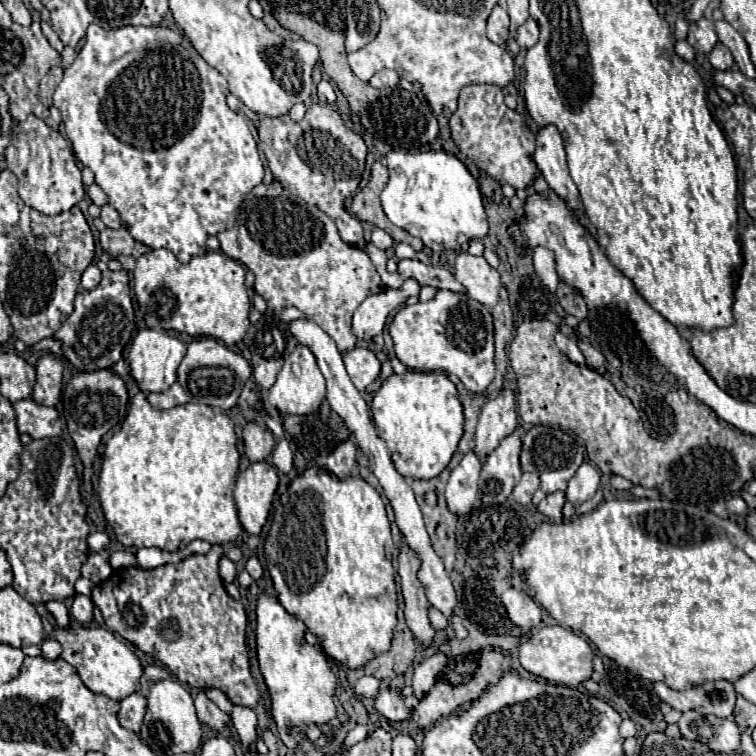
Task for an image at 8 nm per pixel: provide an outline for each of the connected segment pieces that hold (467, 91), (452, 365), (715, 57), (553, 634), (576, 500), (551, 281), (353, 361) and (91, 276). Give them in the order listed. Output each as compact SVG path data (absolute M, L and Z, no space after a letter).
M468 85L460 91L458 109L448 119L450 137L458 151L472 159L478 169L484 169L498 183L508 183L514 189L526 189L532 185L538 167L530 159L534 153L536 135L526 127L524 117L512 111L504 103L504 93L494 85Z
M438 289L436 297L430 301L418 301L414 305L404 305L390 325L390 335L394 339L396 357L410 369L416 371L446 371L456 375L472 393L482 393L494 379L494 333L492 315L488 307L470 299L466 293L456 293L448 289Z
M718 41L716 47L710 51L708 59L710 59L712 67L718 69L718 71L728 71L728 69L734 67L734 59L732 59L730 49L728 49L724 43L720 43L720 41Z
M552 625L552 627L542 627L542 629L534 631L526 641L522 641L518 659L526 671L530 671L538 677L544 677L550 683L578 687L582 681L590 679L590 675L592 675L594 651L588 645L588 641L584 637L576 635L572 629Z
M582 463L582 467L576 471L576 475L568 481L566 489L566 501L572 505L580 505L594 497L594 493L600 487L600 473L592 463Z
M536 247L532 259L534 259L534 271L536 271L536 275L540 277L542 285L544 285L550 293L556 293L560 279L558 279L558 273L556 273L554 253L552 253L552 251L546 251L544 247Z
M360 345L344 353L344 365L358 391L364 391L380 375L378 357L370 349Z
M88 265L88 269L82 275L82 283L80 285L84 289L94 289L98 283L100 283L100 269L96 265Z

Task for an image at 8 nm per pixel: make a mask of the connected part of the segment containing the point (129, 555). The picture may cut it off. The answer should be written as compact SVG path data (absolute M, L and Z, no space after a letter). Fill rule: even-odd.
M114 551L110 555L110 565L112 565L112 569L132 567L132 565L136 565L136 555L132 551Z

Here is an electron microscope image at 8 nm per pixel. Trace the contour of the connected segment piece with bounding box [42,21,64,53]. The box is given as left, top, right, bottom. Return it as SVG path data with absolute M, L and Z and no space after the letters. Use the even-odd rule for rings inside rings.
M42 21L42 33L44 33L44 37L48 39L50 45L56 49L59 53L64 49L63 43L60 41L58 35L52 31L52 27L48 25L48 23L44 23Z

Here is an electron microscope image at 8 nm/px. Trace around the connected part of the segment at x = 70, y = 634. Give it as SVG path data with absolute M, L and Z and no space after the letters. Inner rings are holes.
M56 627L52 637L56 641L60 641L60 645L64 647L60 657L78 671L78 675L82 677L86 687L90 687L90 691L102 693L102 695L108 695L110 699L120 701L140 689L140 677L144 673L144 667L142 667L140 659L134 655L134 651L112 631L102 629L102 627L96 627L96 629L92 629L92 627L78 627L78 629Z

